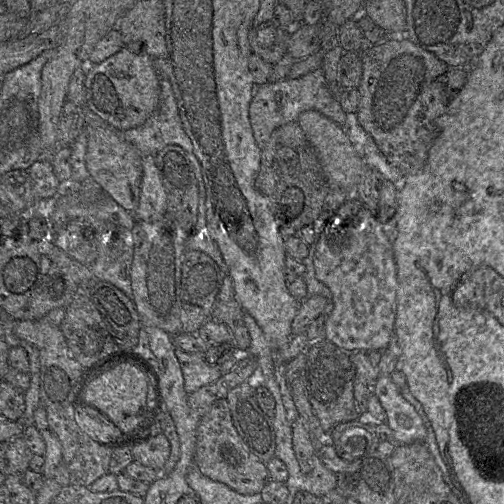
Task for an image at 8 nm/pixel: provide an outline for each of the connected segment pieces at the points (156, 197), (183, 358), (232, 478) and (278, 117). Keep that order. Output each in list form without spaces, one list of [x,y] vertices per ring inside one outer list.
[[[155,155],[142,160],[142,177],[138,205],[133,212],[136,221],[154,222],[166,214],[166,190],[156,166]]]
[[[176,348],[175,355],[180,363],[184,389],[188,394],[214,383],[223,375],[220,365],[210,365],[205,361],[204,353],[187,353]]]
[[[226,398],[216,400],[200,419],[196,430],[194,463],[204,476],[224,483],[243,495],[261,493],[270,480],[266,463],[249,451],[233,425]]]
[[[321,69],[297,79],[286,78],[257,87],[250,103],[249,118],[254,138],[260,150],[264,149],[276,128],[297,121],[299,116],[308,110],[320,112],[344,128],[347,114],[343,111],[339,98],[331,93]]]

